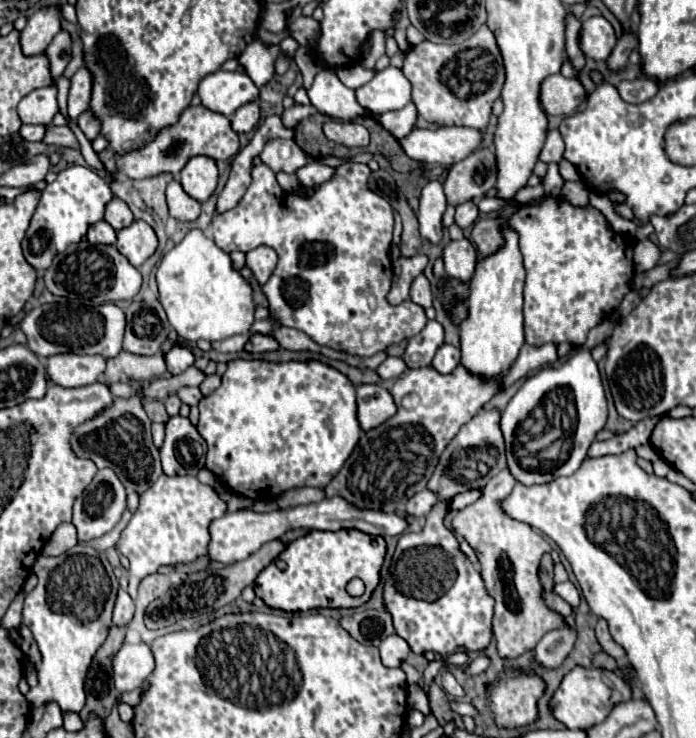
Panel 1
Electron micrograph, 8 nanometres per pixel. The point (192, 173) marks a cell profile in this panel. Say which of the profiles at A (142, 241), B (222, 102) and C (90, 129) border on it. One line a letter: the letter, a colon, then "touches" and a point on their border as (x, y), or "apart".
A: apart
B: apart
C: apart

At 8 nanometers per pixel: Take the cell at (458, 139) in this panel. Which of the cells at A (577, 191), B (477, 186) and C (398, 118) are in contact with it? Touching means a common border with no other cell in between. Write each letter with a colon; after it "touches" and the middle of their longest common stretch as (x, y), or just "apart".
A: apart
B: touches (464, 158)
C: touches (408, 133)

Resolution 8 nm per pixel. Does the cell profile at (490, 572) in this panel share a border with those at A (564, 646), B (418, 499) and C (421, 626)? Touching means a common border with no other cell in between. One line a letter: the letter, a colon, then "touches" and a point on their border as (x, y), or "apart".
A: touches (547, 632)
B: apart
C: touches (491, 601)

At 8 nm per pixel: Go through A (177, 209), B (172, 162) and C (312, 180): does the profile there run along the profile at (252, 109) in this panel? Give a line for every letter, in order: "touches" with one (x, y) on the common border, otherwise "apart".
A: apart
B: touches (232, 127)
C: apart

